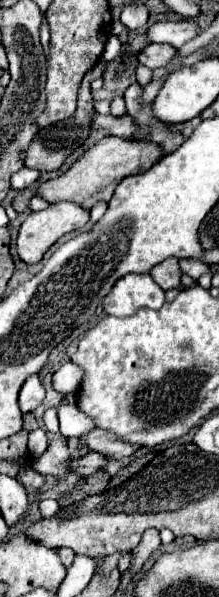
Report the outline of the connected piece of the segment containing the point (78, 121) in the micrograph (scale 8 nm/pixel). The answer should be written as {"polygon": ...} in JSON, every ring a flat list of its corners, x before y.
{"polygon":[[84,78,84,80,82,80,82,88,80,88,80,92,78,92,78,112,76,112,72,118,68,118,68,120,62,120,62,122,58,122,58,124,52,124,52,126,42,128,42,130,36,134,36,138,32,140,30,148,28,148,24,166,34,168,34,170,38,170,38,172,58,170,58,168,64,164,64,160,88,140,88,136,92,134,92,132,90,132,90,120,94,120,96,114,98,114,98,112,94,110,94,102,92,102,92,94,90,94,90,80]]}

